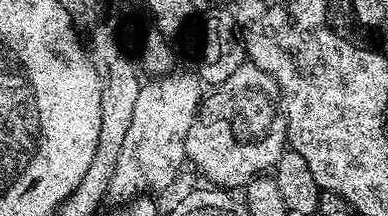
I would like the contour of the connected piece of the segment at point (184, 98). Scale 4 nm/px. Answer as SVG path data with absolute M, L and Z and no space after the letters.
M170 72L154 77L152 80L146 81L139 92L139 100L135 100L135 113L131 116L131 124L127 128L127 137L123 139L123 149L119 152L119 164L115 166L115 176L111 176L111 184L109 185L108 197L121 198L117 200L128 200L141 195L146 192L153 192L149 190L165 190L177 178L177 173L181 170L181 165L186 165L187 159L185 157L185 141L187 140L187 132L191 132L193 121L197 118L197 111L201 109L203 101L203 83L196 73L189 72L189 74L177 74L178 72Z

